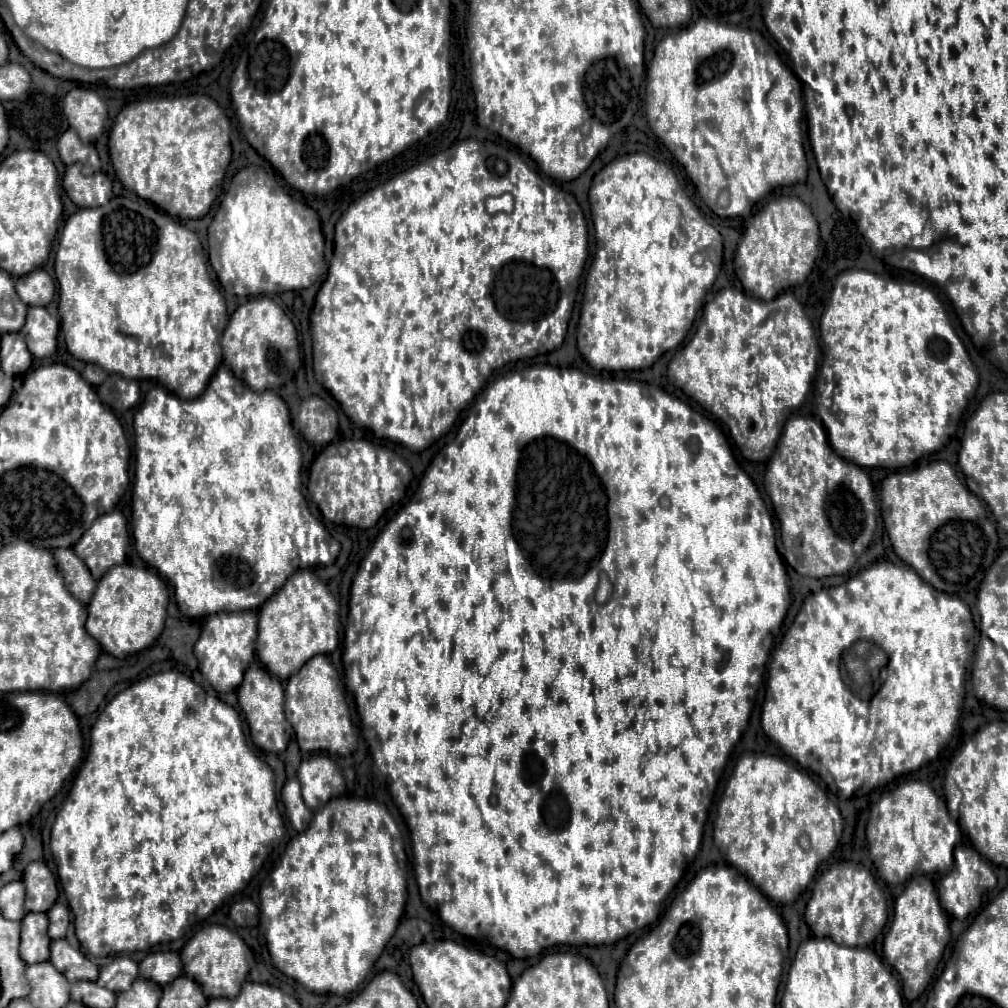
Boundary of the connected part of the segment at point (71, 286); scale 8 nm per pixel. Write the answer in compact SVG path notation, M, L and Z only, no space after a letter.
M118 196L118 198L112 198L106 206L78 210L76 214L72 214L66 220L66 224L62 228L62 234L60 234L60 240L58 240L56 264L54 266L56 266L58 284L60 284L58 310L60 318L62 318L62 332L64 332L64 340L66 340L68 352L74 358L84 360L84 362L90 362L90 364L98 364L106 372L120 374L120 376L130 378L130 380L152 378L162 388L166 388L168 392L180 396L180 398L186 398L186 400L198 398L206 390L208 380L212 378L212 374L218 368L220 358L222 358L220 336L222 336L222 330L228 324L228 316L226 316L224 296L220 294L220 290L210 280L208 266L206 266L206 256L204 256L204 248L202 248L198 236L192 230L188 230L186 226L178 224L168 214L158 212L156 206L150 204L150 202L140 202L140 200L130 200L130 198Z

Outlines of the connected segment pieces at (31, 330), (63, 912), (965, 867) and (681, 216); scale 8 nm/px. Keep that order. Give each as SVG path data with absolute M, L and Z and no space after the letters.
M40 306L28 308L28 318L20 334L24 336L28 350L36 358L46 358L56 350L58 320L52 318L46 308L40 308Z
M60 902L54 904L54 906L48 910L48 918L50 918L48 936L50 936L52 940L64 938L68 926L70 926L70 910L68 910L68 906L64 906L64 904L60 904Z
M958 846L955 849L953 866L950 874L946 874L938 884L940 904L950 916L964 920L972 910L980 907L982 894L996 887L997 878L990 863L971 847Z
M638 152L618 157L604 166L592 180L590 192L590 212L595 230L598 250L596 250L592 266L586 276L584 284L584 302L580 310L580 322L578 322L578 350L588 360L588 364L596 370L644 370L650 368L664 352L680 346L686 338L690 328L694 324L694 318L698 310L704 304L706 292L712 288L714 280L722 266L722 236L714 226L710 226L696 204L686 196L686 192L672 172L672 168L664 162L654 160L654 157Z

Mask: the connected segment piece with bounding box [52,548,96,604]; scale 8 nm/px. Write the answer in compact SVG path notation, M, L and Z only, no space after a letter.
M72 548L54 550L52 554L56 558L56 564L64 576L70 594L74 594L74 598L78 598L82 604L88 604L96 588L96 580L92 578L88 566L74 554Z

